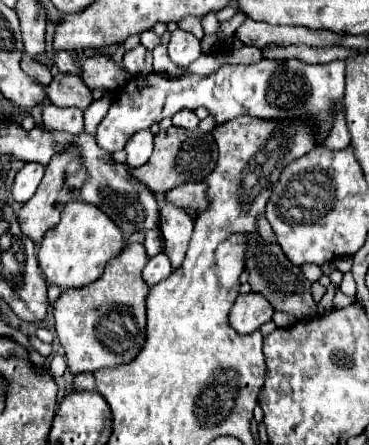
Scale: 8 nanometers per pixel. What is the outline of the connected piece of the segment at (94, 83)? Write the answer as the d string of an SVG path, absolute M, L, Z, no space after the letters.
M92 55L82 63L82 79L90 89L112 89L118 91L126 85L128 73L118 69L106 55Z

